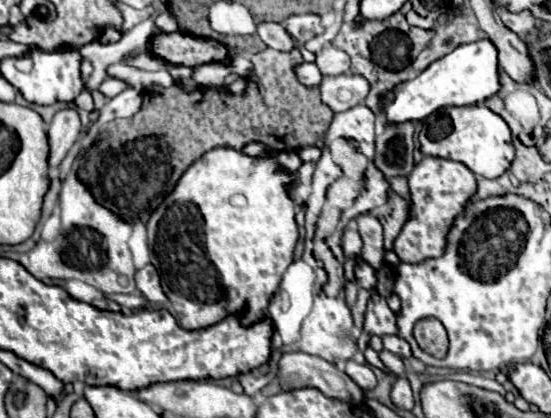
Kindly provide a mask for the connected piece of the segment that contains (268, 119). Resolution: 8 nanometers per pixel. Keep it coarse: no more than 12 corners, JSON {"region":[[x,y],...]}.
{"region":[[297,52],[253,54],[243,94],[149,86],[77,178],[147,222],[217,146],[315,146],[333,112]]}

